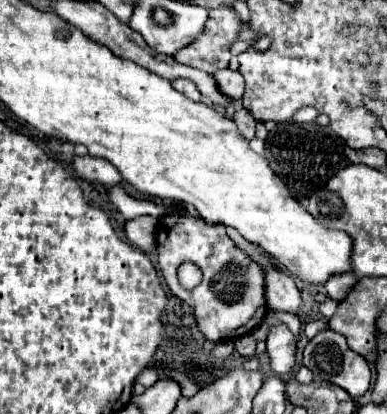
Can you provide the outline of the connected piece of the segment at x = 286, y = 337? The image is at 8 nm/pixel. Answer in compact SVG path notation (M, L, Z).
M286 325L270 327L266 345L268 345L272 371L278 375L290 373L296 361L296 337L290 333L290 329Z

